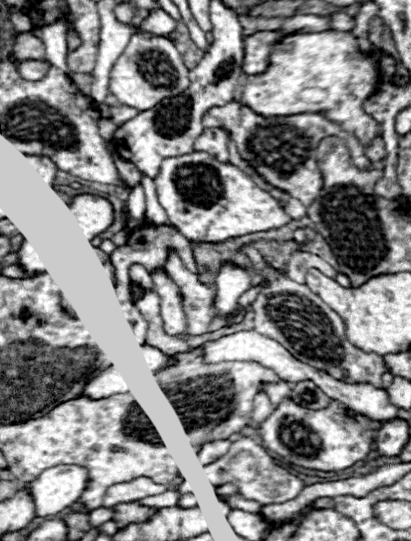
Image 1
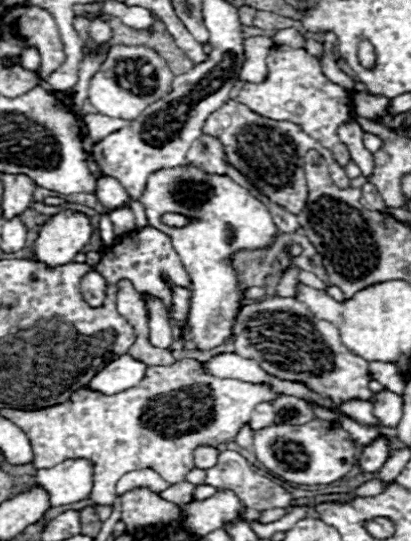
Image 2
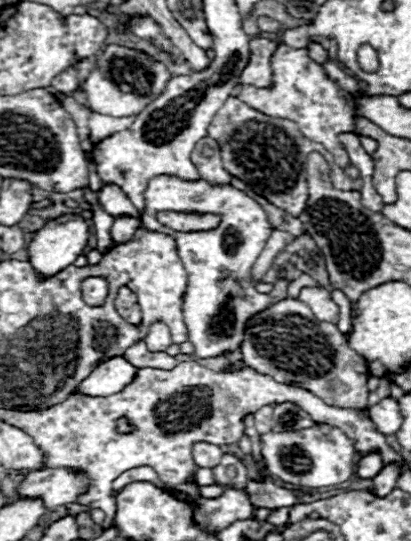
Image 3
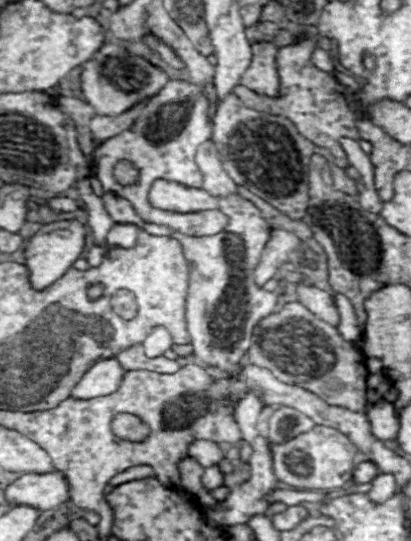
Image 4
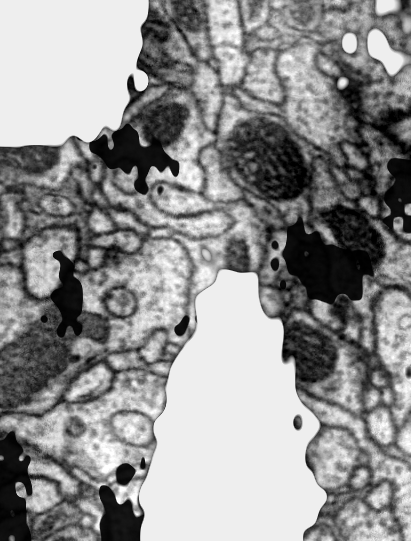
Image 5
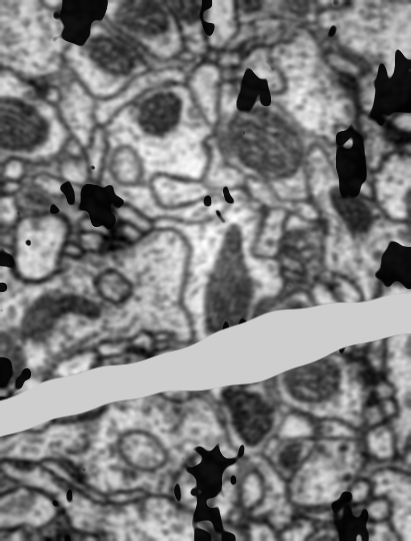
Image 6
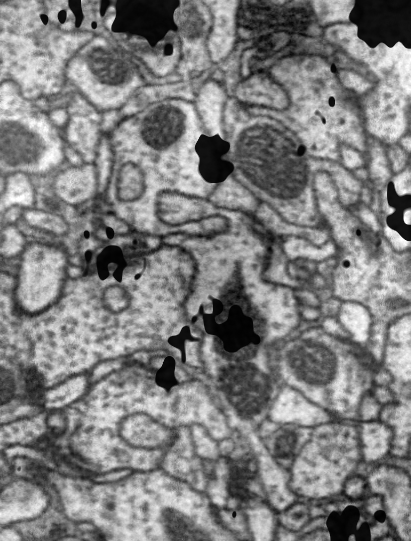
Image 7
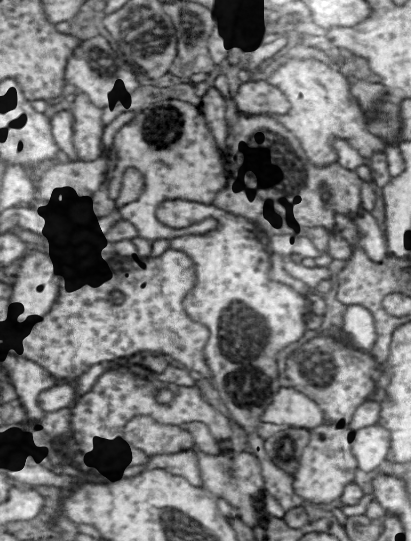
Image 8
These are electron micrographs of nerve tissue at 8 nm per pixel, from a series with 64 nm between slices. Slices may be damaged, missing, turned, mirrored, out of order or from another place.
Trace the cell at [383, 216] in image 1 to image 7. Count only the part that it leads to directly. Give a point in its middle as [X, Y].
[373, 280]

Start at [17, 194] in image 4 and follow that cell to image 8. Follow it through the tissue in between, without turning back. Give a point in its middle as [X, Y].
[6, 249]

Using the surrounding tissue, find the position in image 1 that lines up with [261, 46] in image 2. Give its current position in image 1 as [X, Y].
[268, 41]

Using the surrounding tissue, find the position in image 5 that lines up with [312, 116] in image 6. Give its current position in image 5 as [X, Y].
[316, 133]

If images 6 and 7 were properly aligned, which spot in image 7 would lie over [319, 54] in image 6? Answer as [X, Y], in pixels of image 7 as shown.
[322, 66]

